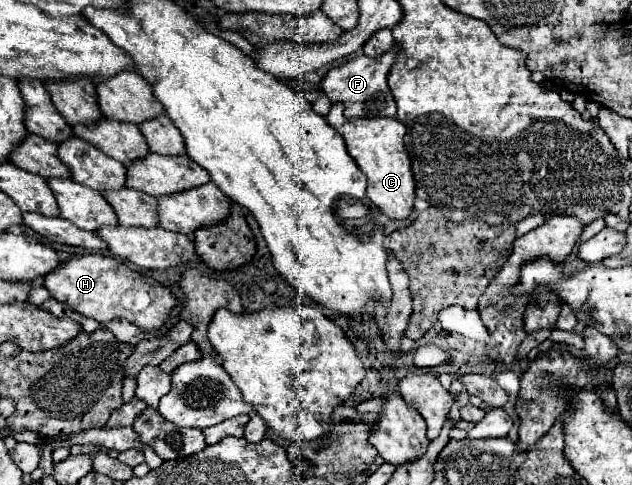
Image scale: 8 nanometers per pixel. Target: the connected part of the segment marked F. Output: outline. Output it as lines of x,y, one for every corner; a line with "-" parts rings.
366,55
350,59
348,63
330,69
320,87
322,93
330,99
330,103
344,103
346,117
394,117
396,115
396,103
392,97
392,91
388,89
386,77
388,77
390,65
380,65
378,59
368,59

